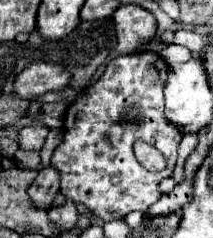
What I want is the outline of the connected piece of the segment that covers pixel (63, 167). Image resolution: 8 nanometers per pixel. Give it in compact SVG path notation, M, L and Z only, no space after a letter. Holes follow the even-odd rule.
M131 53L115 57L107 63L105 73L87 89L83 89L77 99L69 105L65 113L63 123L63 143L55 149L51 157L53 169L59 171L61 179L61 193L73 201L83 203L87 209L91 209L99 219L113 221L123 219L129 211L141 211L145 213L159 197L159 183L165 177L171 177L175 161L177 161L177 147L181 143L181 133L171 127L163 119L163 87L167 81L167 63L157 53ZM137 139L143 139L157 147L163 157L167 159L167 167L161 173L149 173L145 171L139 161L133 155L133 143Z

